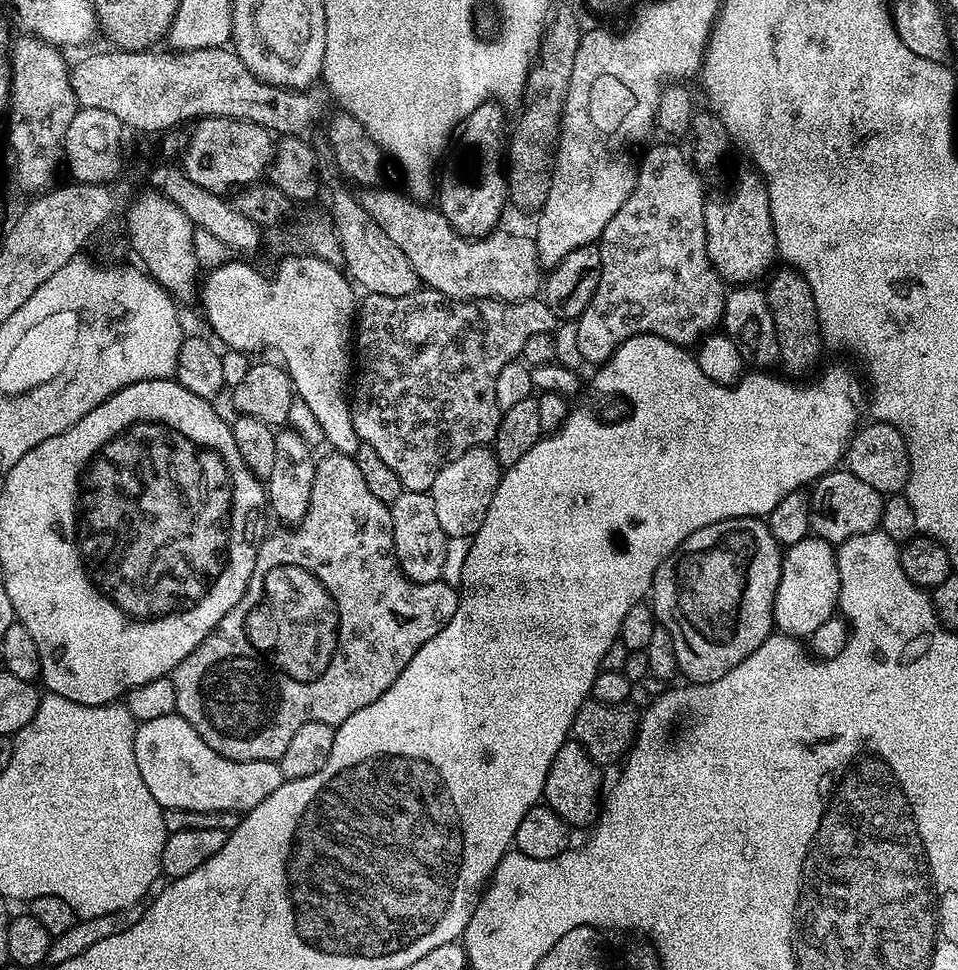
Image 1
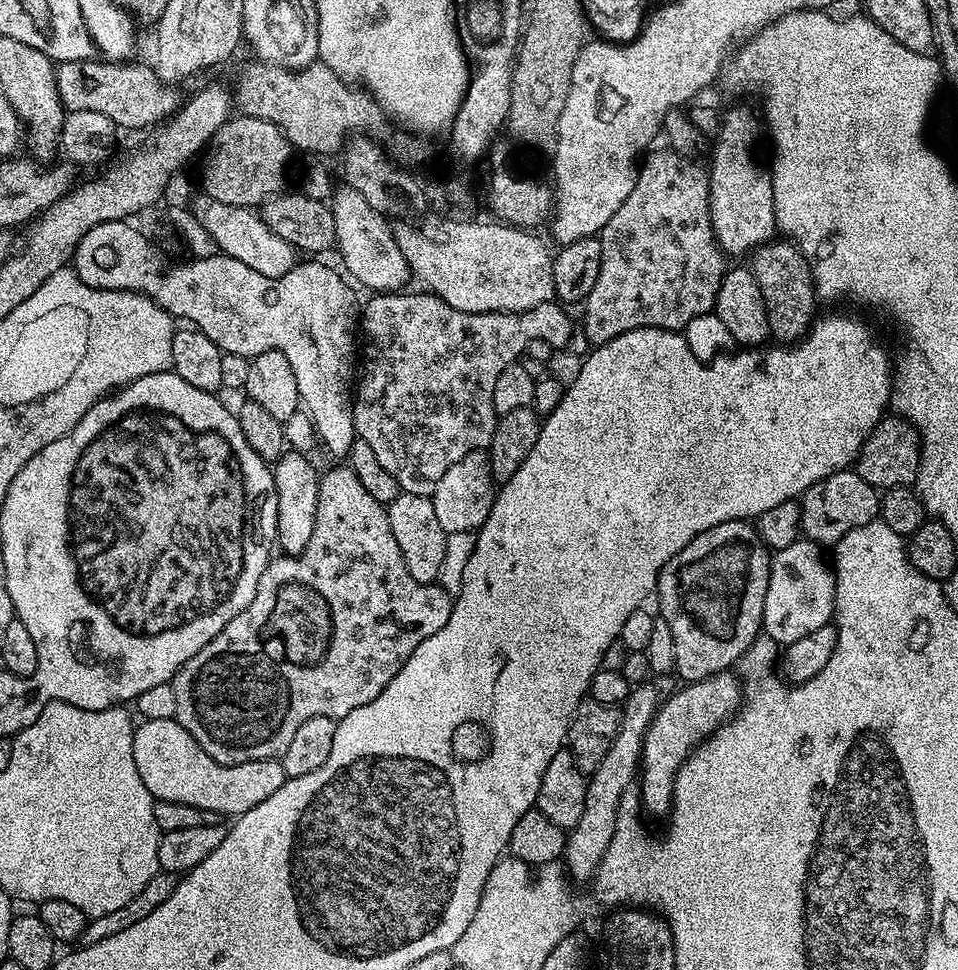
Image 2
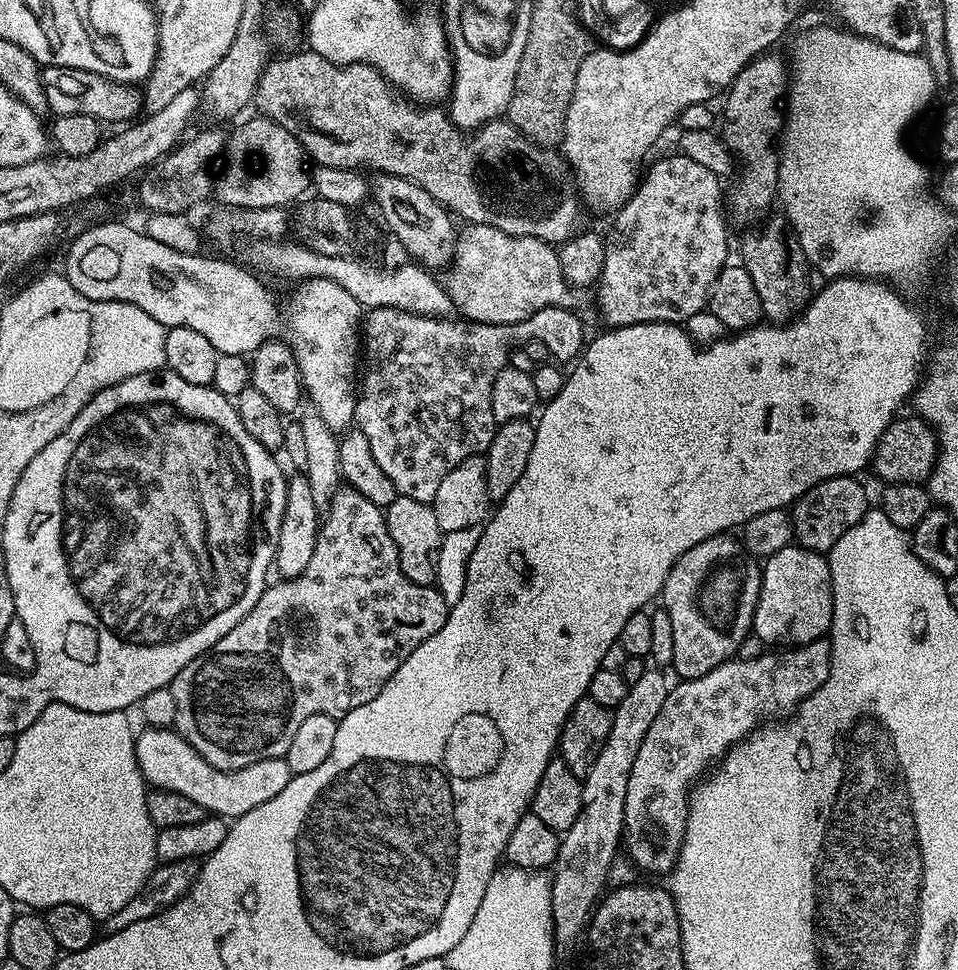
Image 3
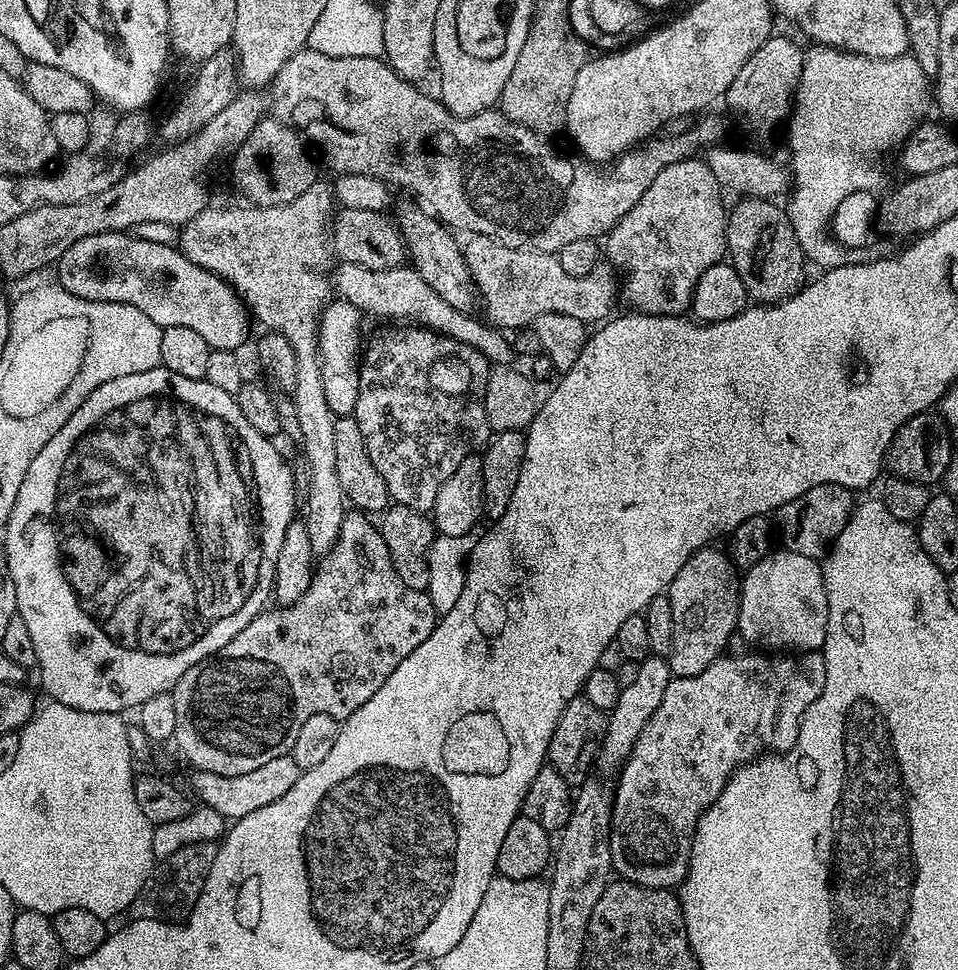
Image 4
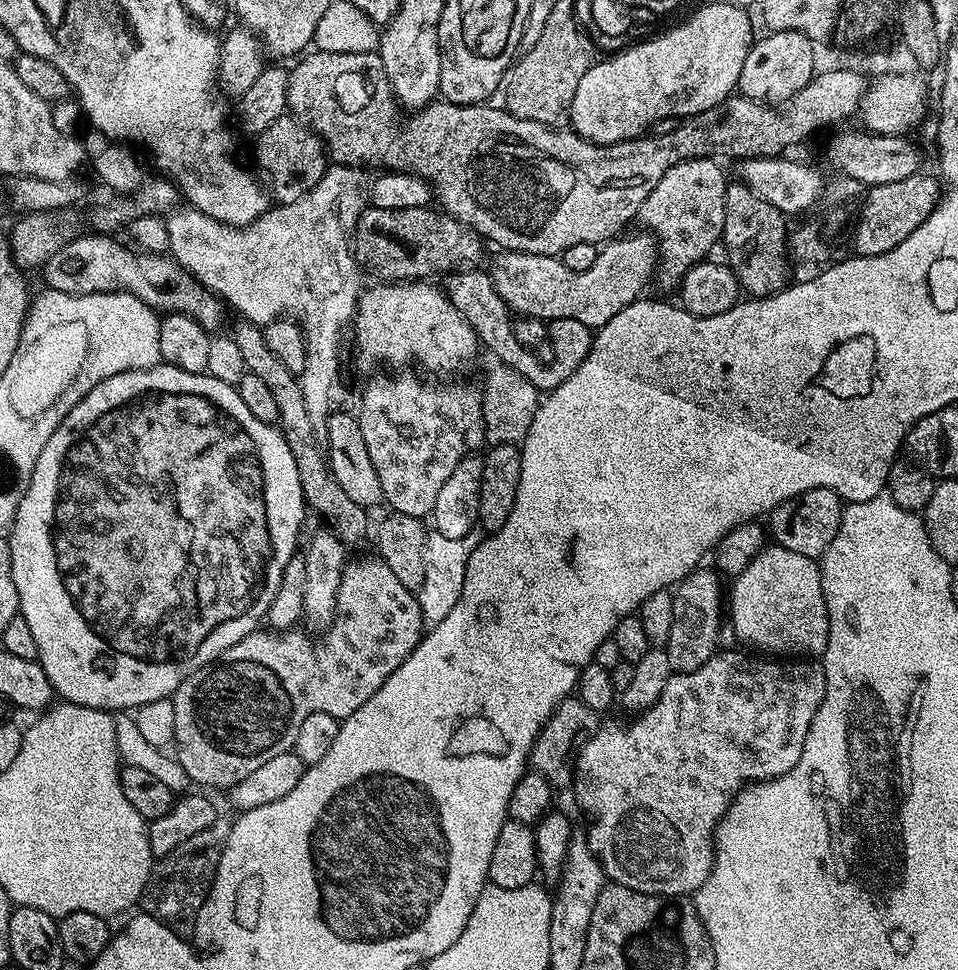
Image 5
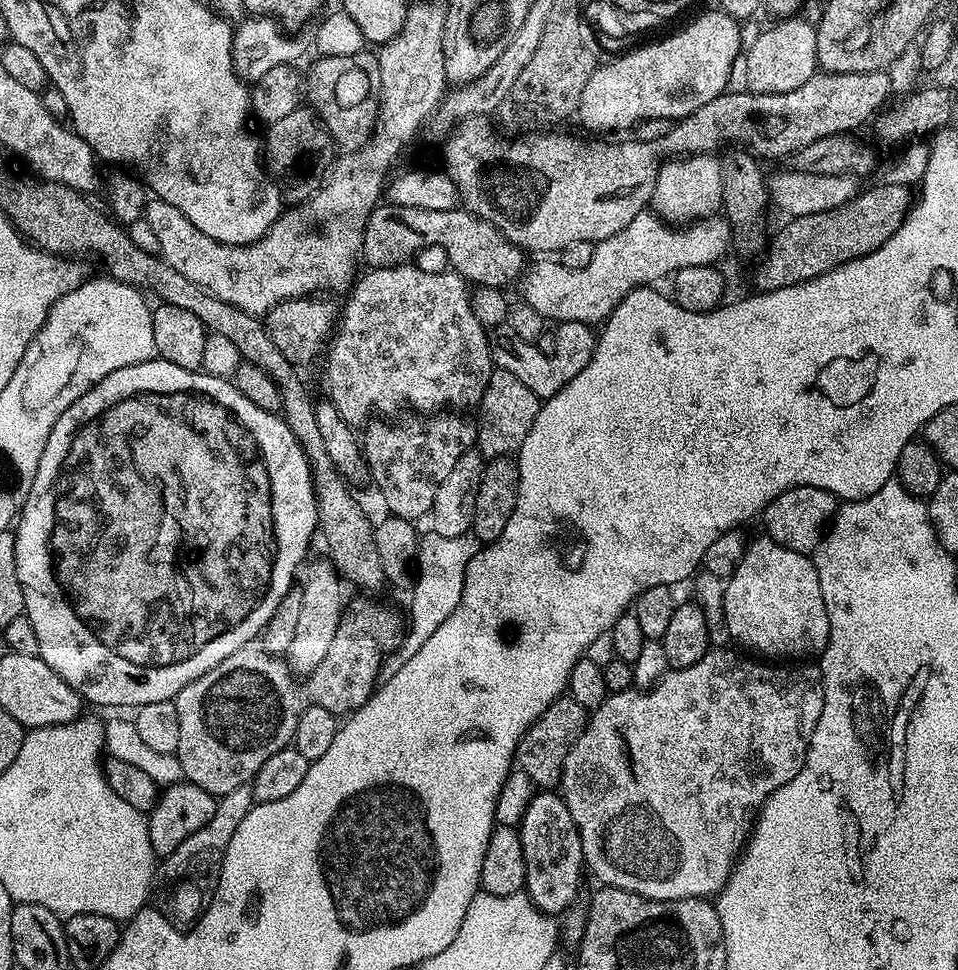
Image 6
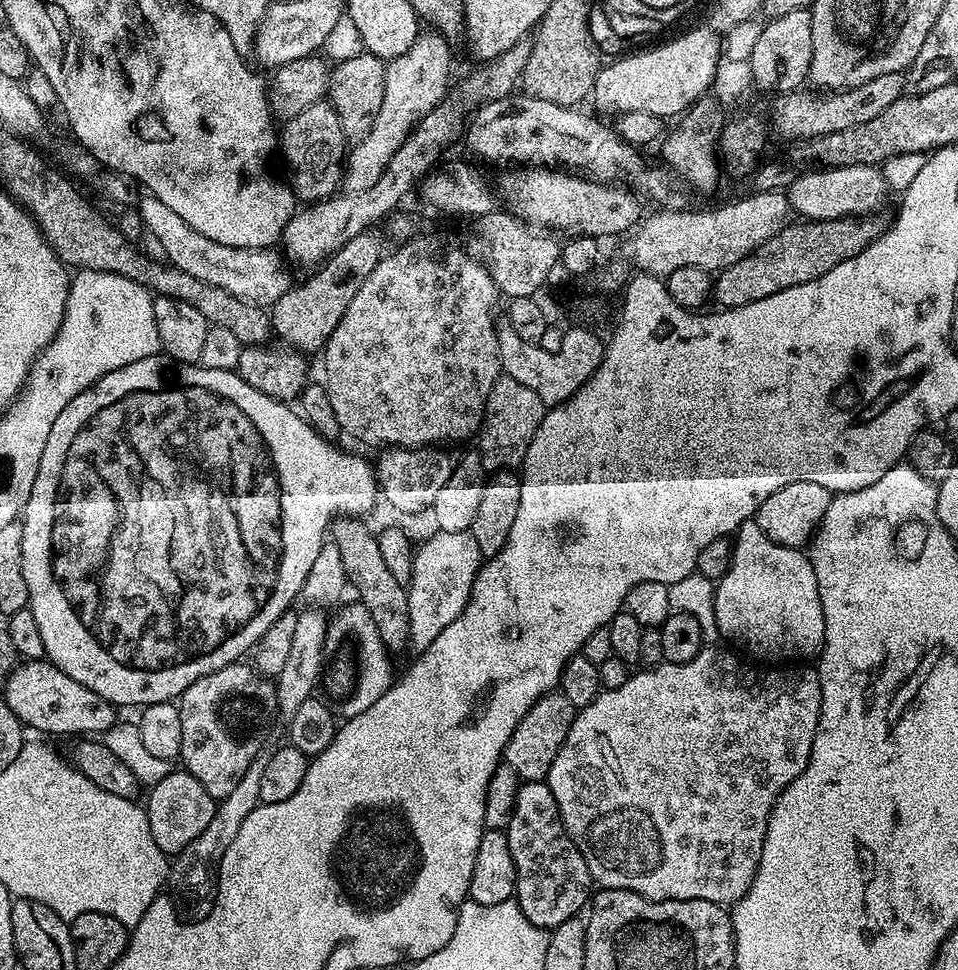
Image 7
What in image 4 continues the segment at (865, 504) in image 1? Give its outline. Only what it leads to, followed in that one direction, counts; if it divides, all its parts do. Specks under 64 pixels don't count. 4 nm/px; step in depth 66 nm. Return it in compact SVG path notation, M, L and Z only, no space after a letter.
M837 484L814 486L806 494L794 498L794 502L786 502L774 516L774 524L778 529L778 540L785 549L794 554L806 554L810 558L823 561L828 549L842 534L846 522L852 516L854 507L853 489L843 488Z

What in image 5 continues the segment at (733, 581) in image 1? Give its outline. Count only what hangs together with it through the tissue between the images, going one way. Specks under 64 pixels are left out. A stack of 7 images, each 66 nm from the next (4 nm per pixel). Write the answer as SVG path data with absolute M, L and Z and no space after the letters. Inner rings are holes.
M701 566L675 585L674 626L666 651L673 673L698 670L717 651L716 635L720 632L720 580L711 567ZM709 568L709 569L708 569ZM720 579L720 580L719 580Z

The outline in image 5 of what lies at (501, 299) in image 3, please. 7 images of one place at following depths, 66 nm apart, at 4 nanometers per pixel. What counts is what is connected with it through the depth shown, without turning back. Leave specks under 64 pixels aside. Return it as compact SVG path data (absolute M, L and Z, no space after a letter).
M647 231L637 236L621 235L613 238L597 251L590 270L570 270L563 259L542 254L501 251L490 267L490 275L498 294L517 317L533 316L545 322L574 318L593 330L600 328L614 314L626 310L641 299L648 279L658 268L658 241Z

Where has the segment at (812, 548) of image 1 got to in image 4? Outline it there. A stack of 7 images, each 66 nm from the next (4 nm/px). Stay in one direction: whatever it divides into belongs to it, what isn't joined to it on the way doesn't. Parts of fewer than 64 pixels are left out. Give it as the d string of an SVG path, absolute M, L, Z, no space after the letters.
M774 550L762 562L747 569L742 576L740 591L740 609L738 610L739 639L757 644L760 650L775 650L780 654L803 654L820 652L826 638L828 621L828 603L821 561L806 554L794 554L787 550Z

